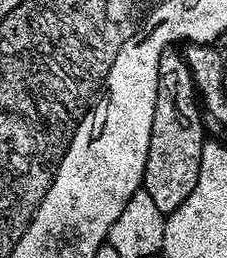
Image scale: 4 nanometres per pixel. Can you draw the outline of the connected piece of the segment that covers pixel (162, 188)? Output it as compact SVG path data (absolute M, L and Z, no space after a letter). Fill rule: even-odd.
M177 49L165 50L158 61L156 112L152 116L152 140L148 140L148 160L142 177L142 189L152 196L162 214L171 214L192 196L192 188L196 188L200 176L200 156L207 141L204 110L193 74Z

